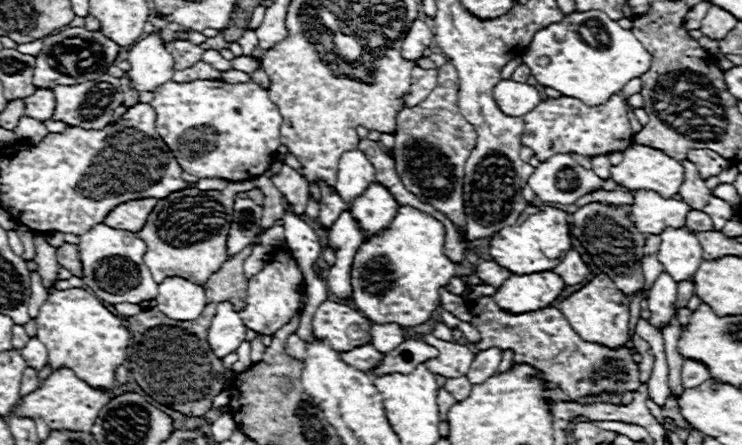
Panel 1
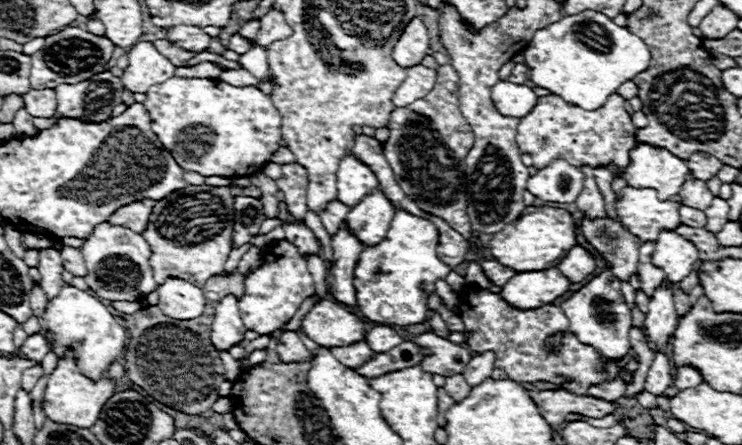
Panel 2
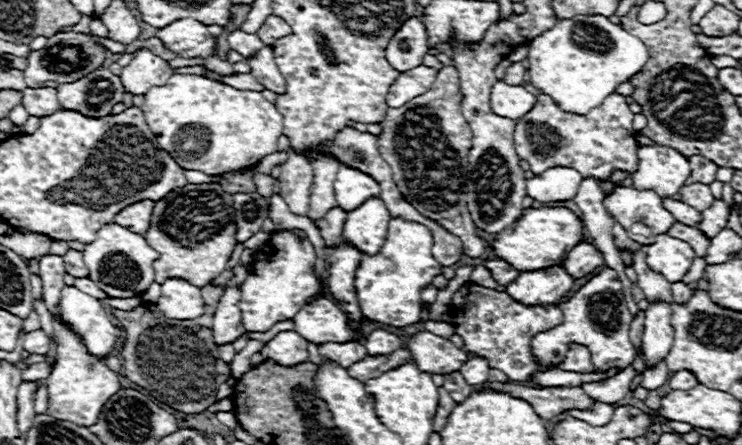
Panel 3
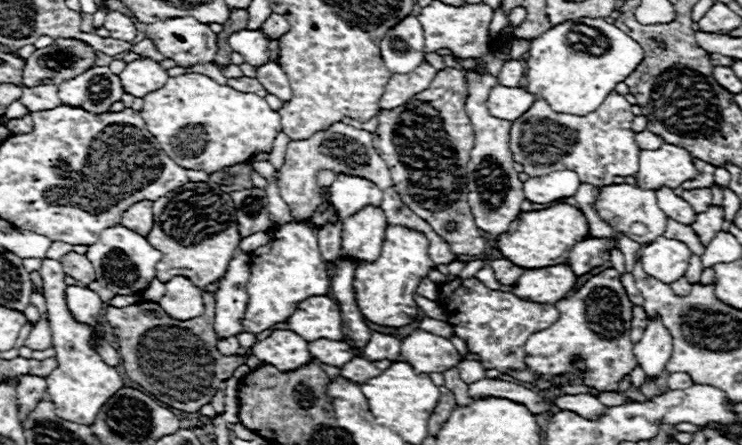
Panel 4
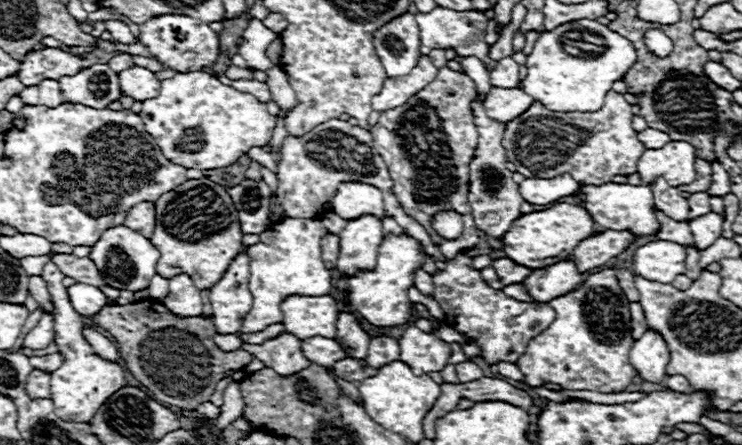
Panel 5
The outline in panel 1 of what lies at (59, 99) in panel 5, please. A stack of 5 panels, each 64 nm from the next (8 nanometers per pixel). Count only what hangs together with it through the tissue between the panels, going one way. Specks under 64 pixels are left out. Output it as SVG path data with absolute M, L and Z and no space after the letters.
M36 90L32 96L24 98L26 104L26 116L36 118L36 120L46 120L52 118L54 108L56 108L56 100L54 100L54 92L52 90Z

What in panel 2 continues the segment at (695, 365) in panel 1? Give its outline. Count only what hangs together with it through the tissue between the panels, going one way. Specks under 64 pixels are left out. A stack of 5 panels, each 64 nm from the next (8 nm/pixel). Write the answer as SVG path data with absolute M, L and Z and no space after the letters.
M682 366L678 368L678 374L674 378L674 386L678 390L686 390L686 388L694 388L698 384L702 384L702 374L696 370L696 368L690 368L690 366Z

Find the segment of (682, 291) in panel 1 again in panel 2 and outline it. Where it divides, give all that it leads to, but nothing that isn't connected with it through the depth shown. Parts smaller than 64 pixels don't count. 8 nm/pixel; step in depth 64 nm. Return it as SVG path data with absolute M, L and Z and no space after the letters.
M698 260L698 262L694 264L694 270L680 282L680 286L682 286L684 292L690 292L694 286L700 284L700 280L698 280L698 270L700 270L700 266L702 266L702 260Z

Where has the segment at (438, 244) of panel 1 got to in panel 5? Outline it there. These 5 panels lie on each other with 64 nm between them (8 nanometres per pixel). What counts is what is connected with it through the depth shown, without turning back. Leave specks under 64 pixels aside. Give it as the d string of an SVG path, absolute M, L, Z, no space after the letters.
M388 236L378 248L376 268L356 274L348 280L348 300L352 310L374 326L400 326L412 316L412 302L408 300L408 288L414 284L414 270L422 266L420 242L412 236Z

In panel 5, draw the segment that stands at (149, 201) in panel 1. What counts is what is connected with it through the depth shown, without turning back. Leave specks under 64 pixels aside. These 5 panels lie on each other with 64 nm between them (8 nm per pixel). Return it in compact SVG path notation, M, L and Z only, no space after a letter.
M140 202L140 204L132 206L128 210L124 226L130 226L132 230L138 230L140 234L146 234L146 238L150 238L154 226L156 226L156 206L154 206L154 202Z

